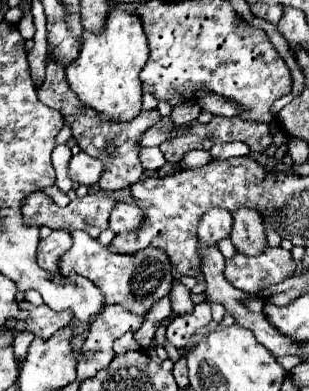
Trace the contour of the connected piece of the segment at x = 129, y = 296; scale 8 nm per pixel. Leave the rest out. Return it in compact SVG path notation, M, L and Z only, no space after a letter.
M73 231L73 247L61 257L61 273L65 277L69 275L83 275L87 277L95 287L101 289L105 297L105 305L117 303L129 309L131 313L145 315L151 305L159 299L163 299L173 283L171 275L171 261L161 249L145 249L133 255L117 255L111 253L105 245L89 237L85 231Z

